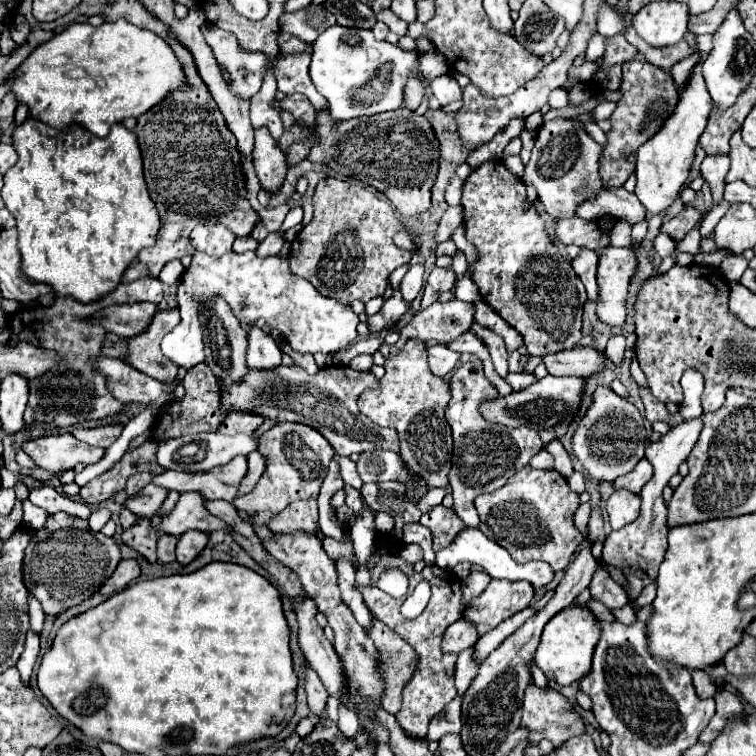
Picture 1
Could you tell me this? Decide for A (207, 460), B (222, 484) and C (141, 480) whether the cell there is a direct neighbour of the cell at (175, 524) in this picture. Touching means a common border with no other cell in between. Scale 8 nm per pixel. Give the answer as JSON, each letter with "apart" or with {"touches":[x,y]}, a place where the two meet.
{"A":"apart","B":{"touches":[196,491]},"C":"apart"}

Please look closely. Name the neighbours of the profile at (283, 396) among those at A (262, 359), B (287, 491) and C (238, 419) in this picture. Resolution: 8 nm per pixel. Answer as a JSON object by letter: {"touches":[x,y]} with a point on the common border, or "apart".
{"A":{"touches":[264,369]},"B":{"touches":[312,428]},"C":{"touches":[251,411]}}

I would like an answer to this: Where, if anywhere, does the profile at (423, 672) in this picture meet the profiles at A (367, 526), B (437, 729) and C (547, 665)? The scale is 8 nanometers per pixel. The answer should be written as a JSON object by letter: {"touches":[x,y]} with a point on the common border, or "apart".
{"A":{"touches":[375,542]},"B":{"touches":[437,714]},"C":"apart"}

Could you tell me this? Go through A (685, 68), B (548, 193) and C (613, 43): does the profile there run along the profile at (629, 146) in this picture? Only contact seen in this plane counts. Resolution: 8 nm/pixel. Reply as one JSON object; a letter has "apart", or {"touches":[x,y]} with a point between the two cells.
{"A":{"touches":[673,79]},"B":{"touches":[599,166]},"C":{"touches":[631,60]}}

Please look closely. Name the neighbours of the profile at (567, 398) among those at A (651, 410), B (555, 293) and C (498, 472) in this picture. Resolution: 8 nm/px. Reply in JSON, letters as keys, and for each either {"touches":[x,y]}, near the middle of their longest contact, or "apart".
{"A":"apart","B":"apart","C":{"touches":[506,425]}}

